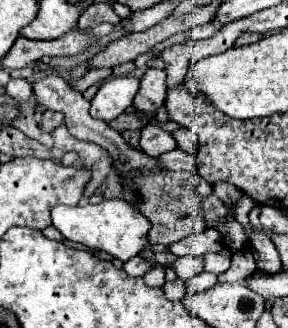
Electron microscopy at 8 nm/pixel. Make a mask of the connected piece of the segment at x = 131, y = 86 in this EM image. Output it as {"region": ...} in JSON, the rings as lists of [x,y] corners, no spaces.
{"region":[[[113,77],[101,83],[97,95],[91,101],[91,115],[101,121],[113,121],[127,107],[133,105],[133,97],[139,89],[135,77]]]}

